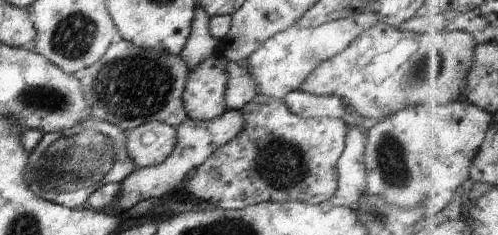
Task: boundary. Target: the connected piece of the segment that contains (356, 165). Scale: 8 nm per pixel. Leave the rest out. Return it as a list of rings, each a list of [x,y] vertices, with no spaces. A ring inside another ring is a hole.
[[[348,124],[345,147],[336,163],[338,189],[335,196],[345,199],[354,208],[357,199],[366,194],[367,170],[365,165],[367,131],[369,128]]]

